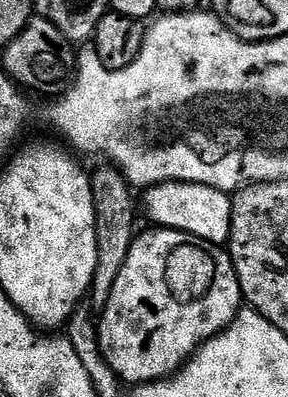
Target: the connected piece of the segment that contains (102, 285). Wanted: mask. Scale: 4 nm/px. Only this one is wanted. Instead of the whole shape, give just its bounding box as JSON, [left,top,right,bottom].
[88,166,134,317]

